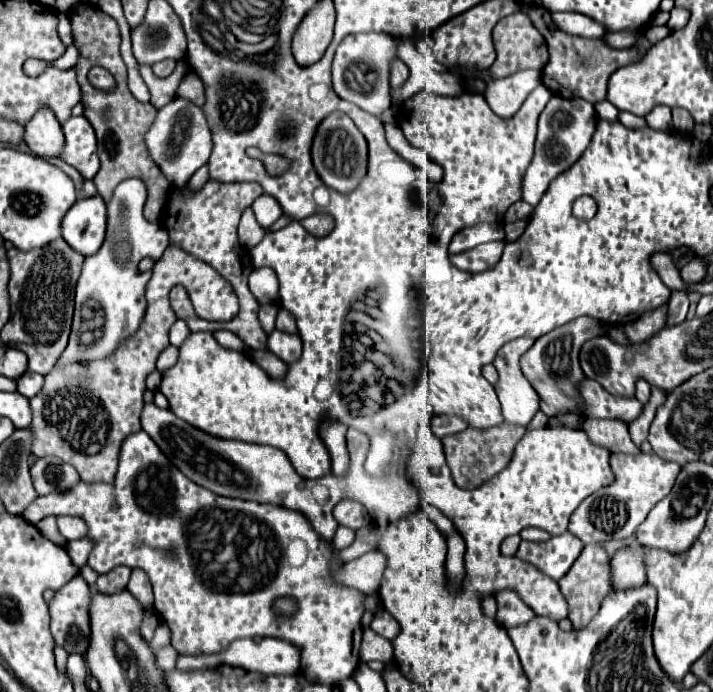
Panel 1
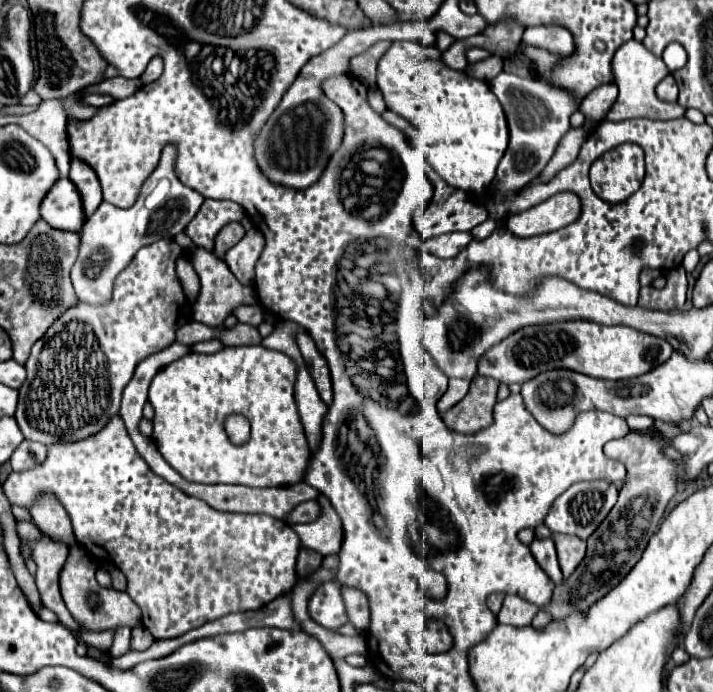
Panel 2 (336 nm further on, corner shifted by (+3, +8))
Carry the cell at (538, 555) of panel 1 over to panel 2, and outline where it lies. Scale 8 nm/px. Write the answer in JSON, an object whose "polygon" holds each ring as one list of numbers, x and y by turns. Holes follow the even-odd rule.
{"polygon":[[551,537,547,539,535,539,529,545,535,561,541,565,541,569,551,577,551,581,561,583,563,575,561,575,561,567,557,561,557,553,555,553,555,541]]}

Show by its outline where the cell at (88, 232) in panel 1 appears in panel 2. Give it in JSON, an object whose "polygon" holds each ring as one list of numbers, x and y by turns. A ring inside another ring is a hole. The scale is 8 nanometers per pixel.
{"polygon":[[59,179,53,185,53,189,47,193,47,197,41,203,41,217,51,227,61,229,61,231,81,231,83,229,87,217,83,217,83,201,79,201,79,191,75,189,71,179]]}

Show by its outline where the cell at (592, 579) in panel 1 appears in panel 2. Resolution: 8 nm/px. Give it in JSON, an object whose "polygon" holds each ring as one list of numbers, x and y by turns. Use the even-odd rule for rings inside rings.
{"polygon":[[553,535,553,539,557,545,557,557,559,557,559,565,563,571,563,579,567,579,583,561,587,545,583,539,571,537,571,535]]}

